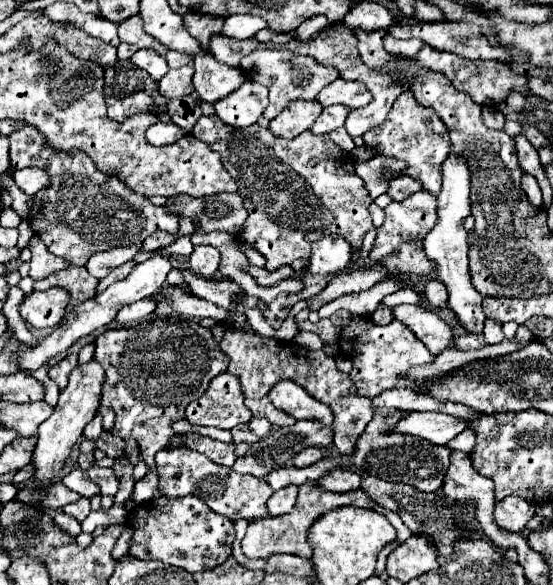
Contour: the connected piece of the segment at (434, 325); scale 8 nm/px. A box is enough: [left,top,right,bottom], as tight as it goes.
[393,304,453,356]

